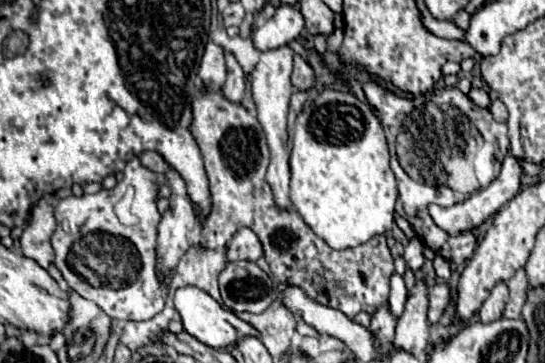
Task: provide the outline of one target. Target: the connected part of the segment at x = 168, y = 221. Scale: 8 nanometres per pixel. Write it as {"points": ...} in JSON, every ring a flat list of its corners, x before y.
{"points":[[169,170,169,174,165,174,167,180,169,180,169,186,171,186,171,206,169,210,163,214,159,226,157,226,157,274,159,274,159,282,161,284,169,284,171,278,173,278,173,272,177,268,177,262,179,258,189,250,191,246,191,240,189,240,189,234,193,230,193,226,197,224,197,216,193,212,193,206,191,206,191,200,187,196,187,188,185,188,185,182,183,178,175,172,175,170]]}

